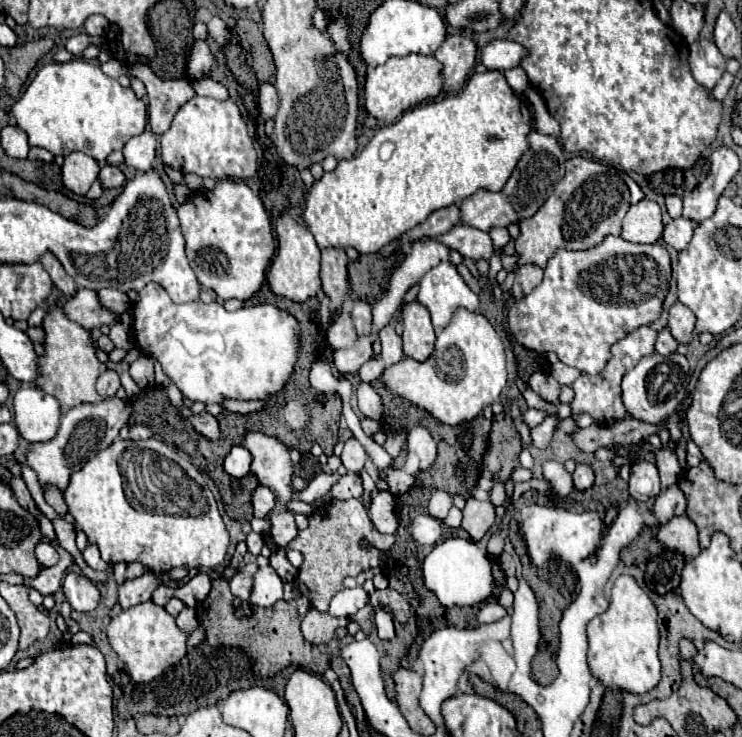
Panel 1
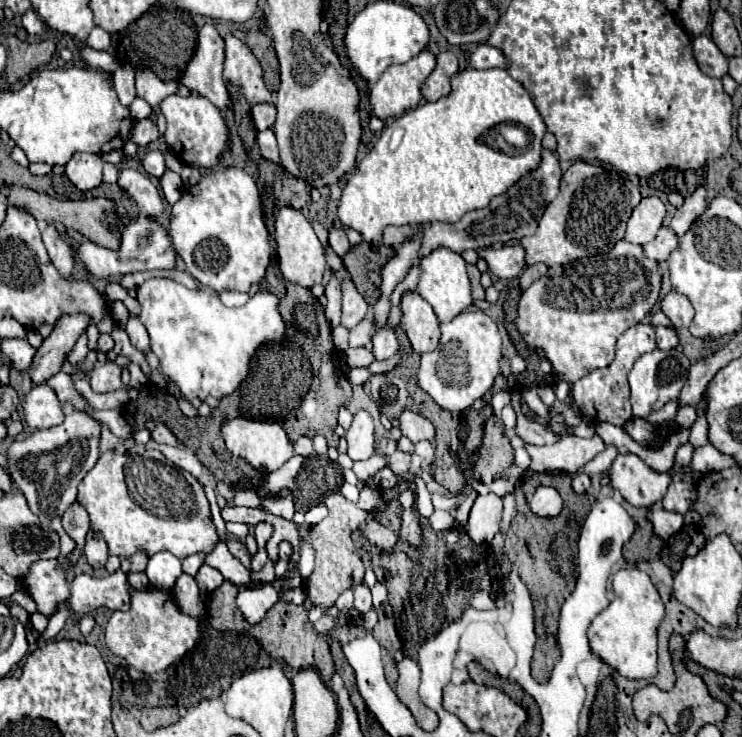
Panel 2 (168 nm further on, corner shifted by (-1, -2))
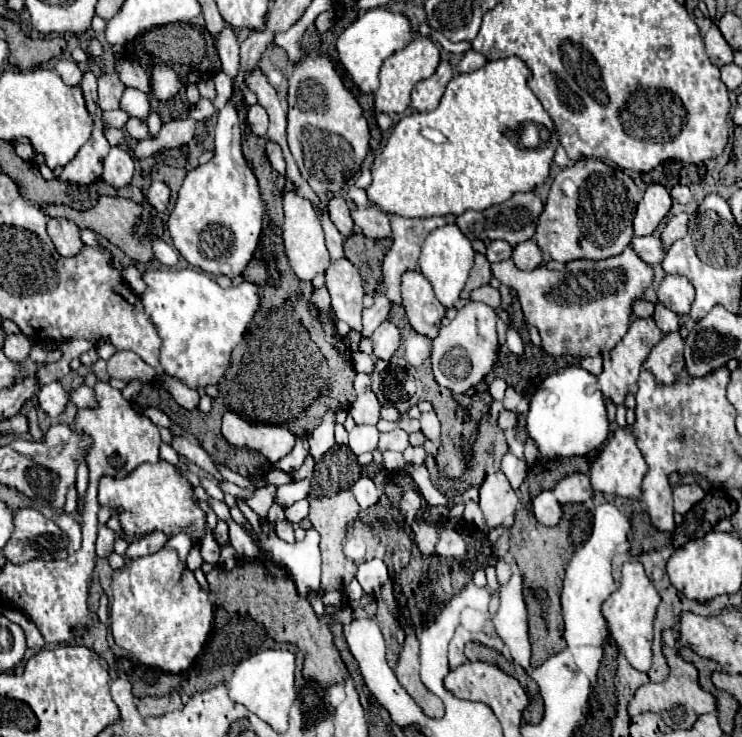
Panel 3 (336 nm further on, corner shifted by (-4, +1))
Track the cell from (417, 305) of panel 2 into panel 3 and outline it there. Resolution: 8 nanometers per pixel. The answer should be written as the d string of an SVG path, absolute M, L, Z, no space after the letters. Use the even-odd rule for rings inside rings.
M419 270L405 272L401 282L401 294L403 294L403 308L407 312L411 328L417 334L433 340L439 334L445 308L435 298L431 284Z

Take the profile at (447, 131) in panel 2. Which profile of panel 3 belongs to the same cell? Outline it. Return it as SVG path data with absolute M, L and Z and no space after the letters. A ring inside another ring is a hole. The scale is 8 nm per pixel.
M517 56L487 62L471 74L453 76L435 110L403 116L395 124L381 154L373 160L373 182L365 190L371 204L383 212L407 218L457 216L465 210L487 210L493 204L509 200L515 192L531 192L543 184L549 176L549 166L555 154L555 144L551 138L543 148L519 148L505 136L505 130L511 130L523 122L539 122L539 126L553 132L551 118L533 90L525 84L525 72L531 70Z

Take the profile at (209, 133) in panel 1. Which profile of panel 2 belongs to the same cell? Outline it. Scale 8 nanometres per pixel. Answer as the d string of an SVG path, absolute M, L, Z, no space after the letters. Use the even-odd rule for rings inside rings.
M170 95L160 103L160 111L168 123L166 143L180 161L190 167L214 167L220 161L220 153L228 147L228 129L222 113L206 97Z

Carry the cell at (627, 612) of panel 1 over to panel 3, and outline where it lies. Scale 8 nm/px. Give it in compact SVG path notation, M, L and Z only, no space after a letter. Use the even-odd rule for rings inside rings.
M627 562L623 564L623 576L621 576L621 586L603 602L603 618L607 622L607 630L611 638L617 642L619 650L625 654L627 662L639 670L647 672L651 668L651 642L653 642L653 620L657 614L661 598L659 592L655 590L653 582L647 578L643 564L641 562Z

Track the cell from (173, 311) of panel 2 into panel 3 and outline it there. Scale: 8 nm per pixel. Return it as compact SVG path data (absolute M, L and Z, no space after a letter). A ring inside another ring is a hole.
M193 268L183 270L151 270L143 274L147 290L143 294L143 306L157 328L161 338L161 366L165 374L181 380L191 388L207 388L209 384L217 386L219 380L231 366L231 350L241 342L255 310L259 310L259 286L253 282L243 282L241 286L221 288L216 278L206 272Z

